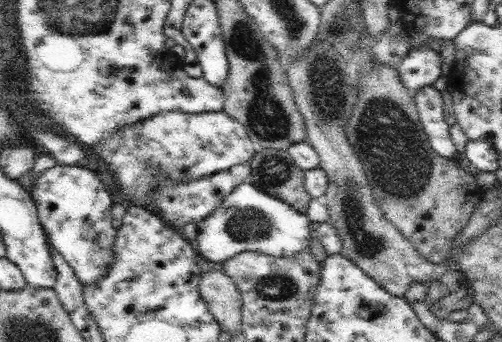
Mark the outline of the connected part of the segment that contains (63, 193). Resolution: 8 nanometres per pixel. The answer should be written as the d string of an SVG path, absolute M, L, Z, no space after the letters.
M57 163L35 179L31 199L37 206L38 218L49 238L49 243L71 266L82 286L96 285L104 279L113 261L113 245L115 245L117 230L111 224L111 209L114 205L111 193L95 172L75 164Z

